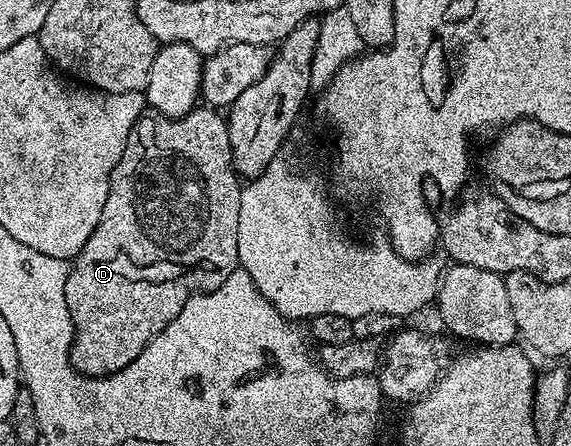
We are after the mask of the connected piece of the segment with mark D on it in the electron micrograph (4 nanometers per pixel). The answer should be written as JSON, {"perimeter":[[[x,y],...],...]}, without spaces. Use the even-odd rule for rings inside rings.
{"perimeter":[[[206,104],[196,105],[195,109],[190,110],[185,116],[180,118],[164,118],[156,116],[154,113],[147,112],[135,121],[133,128],[127,137],[127,143],[123,149],[121,160],[117,160],[117,164],[111,173],[109,180],[109,196],[105,200],[105,208],[101,212],[101,220],[83,245],[83,250],[70,263],[67,271],[67,279],[65,280],[65,304],[71,313],[71,323],[75,329],[75,339],[71,341],[71,362],[75,365],[76,370],[81,374],[87,375],[88,378],[106,378],[109,374],[116,374],[121,368],[125,368],[125,364],[129,364],[141,353],[145,348],[145,344],[149,344],[149,340],[153,336],[157,336],[169,324],[169,320],[173,320],[173,316],[177,316],[177,312],[181,312],[181,308],[191,298],[192,294],[197,294],[205,290],[215,290],[225,281],[229,275],[237,269],[240,269],[239,257],[237,256],[237,212],[239,211],[239,201],[241,200],[241,179],[235,172],[235,165],[231,162],[231,145],[229,144],[229,128],[227,127],[227,119],[218,109],[212,108]]]}

